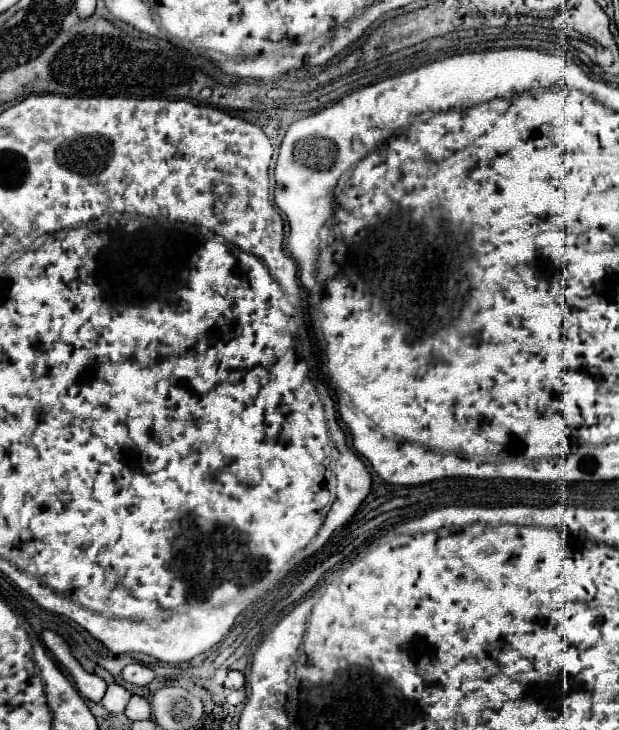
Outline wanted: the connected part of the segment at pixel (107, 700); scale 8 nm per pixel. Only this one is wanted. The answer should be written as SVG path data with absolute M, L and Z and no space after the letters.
M110 685L104 699L102 699L102 705L110 711L110 713L124 713L128 701L130 701L132 693L126 691L124 687L120 685Z

